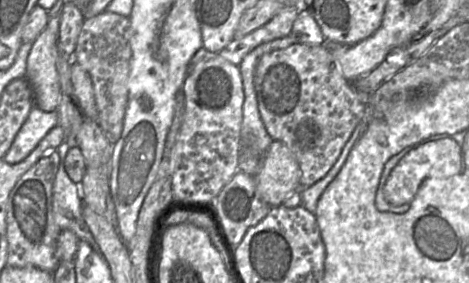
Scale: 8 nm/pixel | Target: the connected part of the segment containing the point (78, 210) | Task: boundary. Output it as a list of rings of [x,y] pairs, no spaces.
[[[66,140],[57,149],[60,162],[52,190],[54,220],[62,230],[74,232],[80,240],[86,241],[100,253],[100,247],[83,218],[82,209],[85,203],[80,185],[74,183],[65,170],[66,154],[72,144],[73,142]]]

